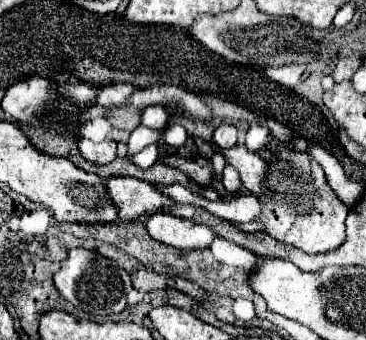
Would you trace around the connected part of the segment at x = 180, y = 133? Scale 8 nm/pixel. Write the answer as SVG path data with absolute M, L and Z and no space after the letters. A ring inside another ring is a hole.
M172 125L172 127L168 127L168 129L164 131L164 141L178 151L180 147L186 145L188 133L186 133L186 129L184 129L182 125Z

